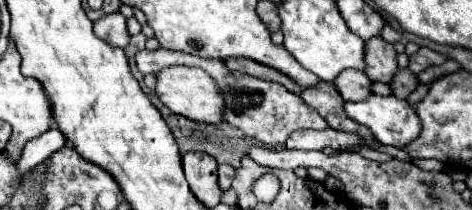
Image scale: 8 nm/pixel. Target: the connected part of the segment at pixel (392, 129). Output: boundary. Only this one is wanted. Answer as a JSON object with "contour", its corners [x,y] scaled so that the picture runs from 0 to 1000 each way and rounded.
{"contour":[[[786,452],[786,471],[773,471],[769,490],[731,490],[731,529],[744,567],[782,605],[786,633],[794,643],[794,662],[811,690],[850,710],[850,700],[867,690],[871,671],[879,671],[892,633],[892,567],[883,557],[879,519],[858,471],[845,471],[837,452],[824,452],[824,462]]]}

